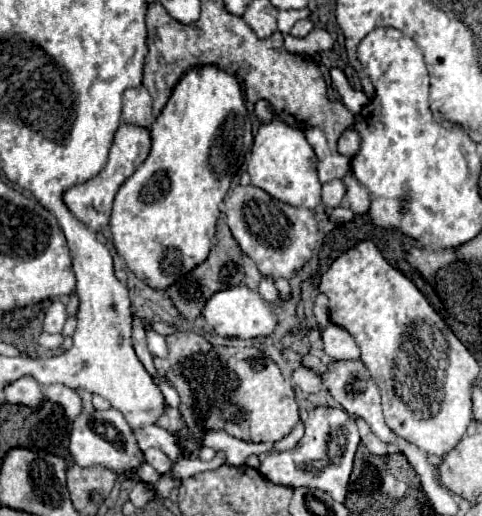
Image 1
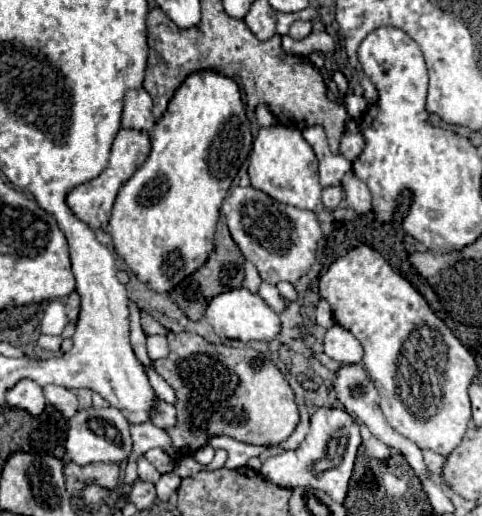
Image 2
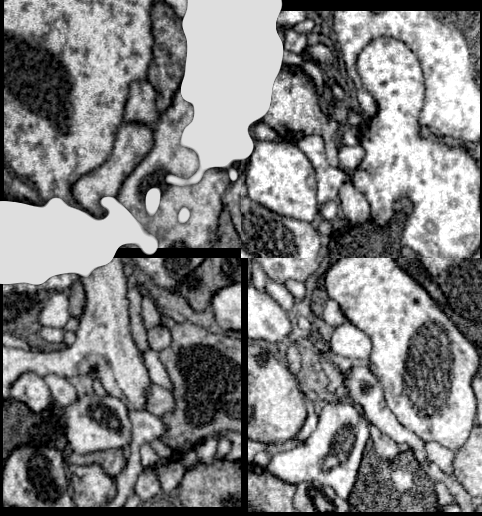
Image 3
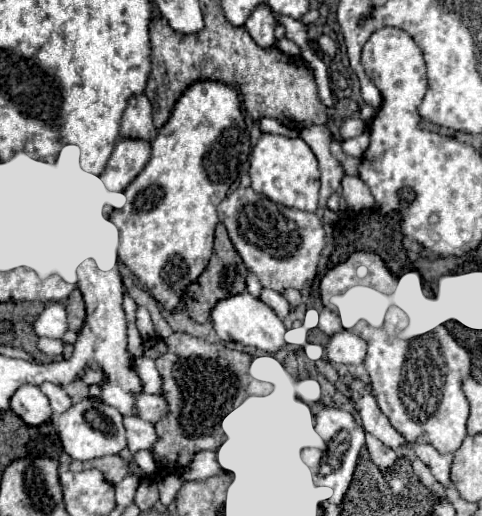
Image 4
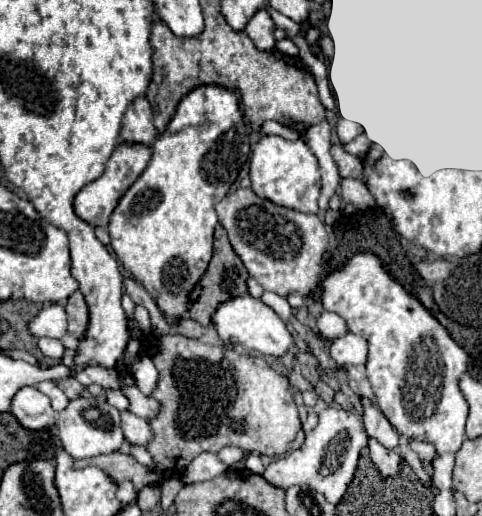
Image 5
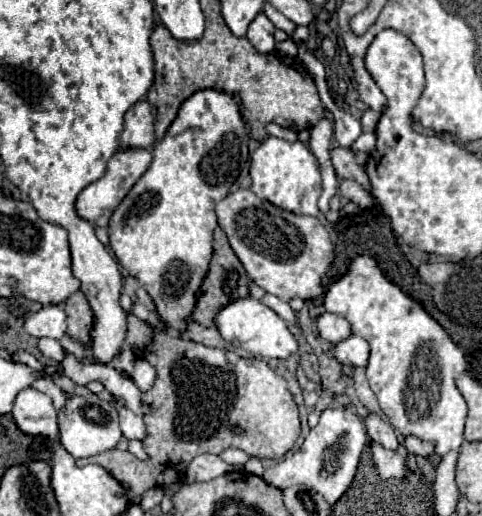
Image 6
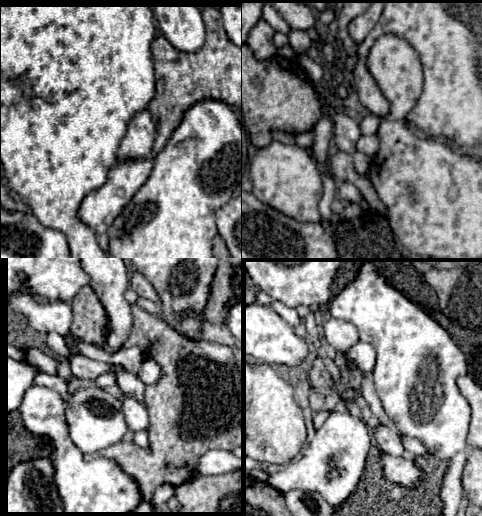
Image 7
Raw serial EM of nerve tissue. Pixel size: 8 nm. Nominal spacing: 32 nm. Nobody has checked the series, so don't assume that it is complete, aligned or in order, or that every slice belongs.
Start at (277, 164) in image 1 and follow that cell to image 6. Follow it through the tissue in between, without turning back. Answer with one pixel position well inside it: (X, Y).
(286, 174)

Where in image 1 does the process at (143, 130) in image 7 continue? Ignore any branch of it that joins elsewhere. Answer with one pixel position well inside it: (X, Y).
(138, 103)

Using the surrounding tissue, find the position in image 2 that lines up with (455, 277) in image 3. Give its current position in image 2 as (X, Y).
(449, 282)

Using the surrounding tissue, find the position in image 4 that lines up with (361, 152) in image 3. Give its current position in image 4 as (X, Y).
(364, 142)

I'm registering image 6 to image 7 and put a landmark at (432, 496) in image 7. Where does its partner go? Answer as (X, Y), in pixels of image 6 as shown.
(427, 493)

